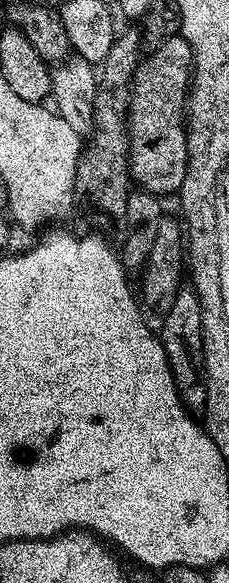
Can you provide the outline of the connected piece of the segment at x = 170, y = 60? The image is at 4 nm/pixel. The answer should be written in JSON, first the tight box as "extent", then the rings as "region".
{"extent":[129,34,193,198],"region":[[[180,34],[167,38],[164,44],[150,51],[140,61],[133,74],[132,92],[129,100],[129,174],[138,189],[153,192],[159,198],[180,193],[188,164],[187,97],[193,75],[191,46]]]}

